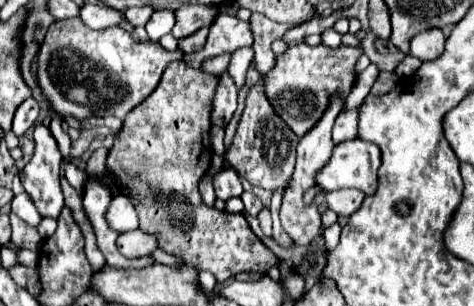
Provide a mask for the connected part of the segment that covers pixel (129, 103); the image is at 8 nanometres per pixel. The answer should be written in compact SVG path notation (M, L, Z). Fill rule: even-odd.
M71 17L53 21L41 43L41 89L61 115L71 113L79 121L107 115L123 119L153 93L165 67L177 59L177 51L165 51L153 41L141 43L123 27L93 31L80 17ZM91 65L99 69L91 69Z

